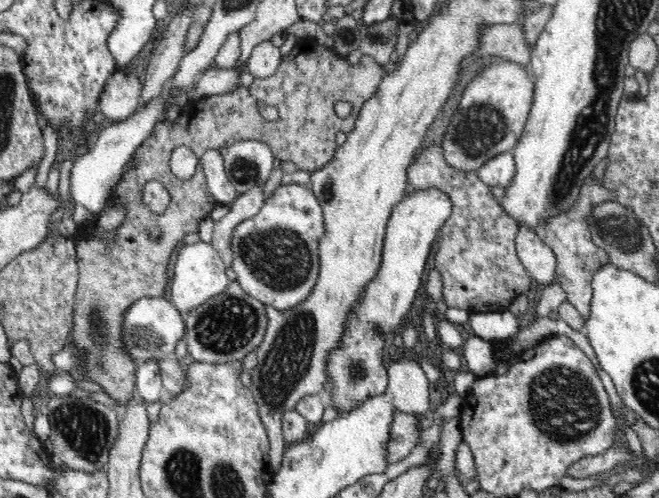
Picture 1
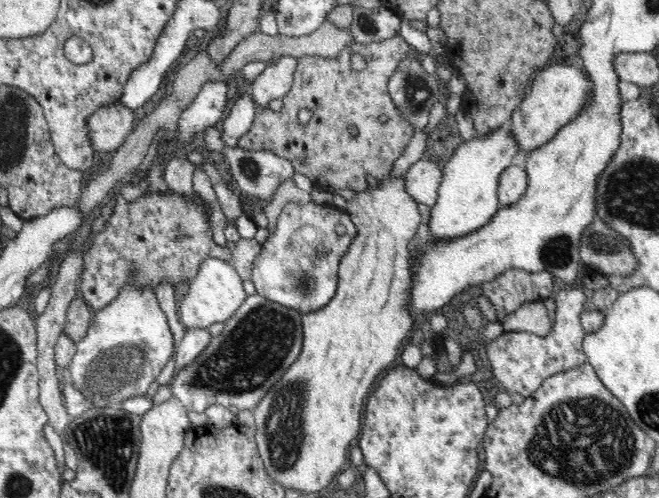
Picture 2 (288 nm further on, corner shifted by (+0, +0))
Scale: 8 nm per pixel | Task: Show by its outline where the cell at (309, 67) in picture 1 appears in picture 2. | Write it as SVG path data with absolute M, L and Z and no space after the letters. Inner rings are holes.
M398 34L382 42L350 44L336 60L326 60L320 56L300 58L294 72L292 90L282 98L284 100L282 112L260 110L260 106L256 106L254 124L248 130L248 134L240 138L238 148L252 150L252 152L264 150L280 158L286 158L288 162L292 162L298 174L308 176L312 184L322 190L328 190L328 188L354 190L354 192L372 190L372 186L378 186L378 182L388 178L394 162L404 154L414 134L412 132L408 134L408 130L396 132L398 126L382 128L384 124L378 122L380 116L386 116L388 122L394 122L400 126L406 126L406 124L402 122L402 118L396 118L390 92L378 94L376 90L364 90L364 82L374 82L376 78L382 80L384 76L392 76L398 68L392 68L390 58L394 58L400 64L412 52L414 52L414 46L408 46L406 40ZM352 54L362 56L368 64L374 64L374 60L380 56L388 58L388 62L384 62L380 68L368 66L358 72L352 66ZM300 110L312 112L310 126L302 126L298 122Z

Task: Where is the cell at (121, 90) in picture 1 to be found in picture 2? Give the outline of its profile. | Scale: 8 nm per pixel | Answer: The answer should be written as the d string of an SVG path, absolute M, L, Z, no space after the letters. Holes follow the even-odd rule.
M122 102L96 110L96 114L88 118L88 140L92 150L100 156L120 150L136 126L134 114L136 112Z

